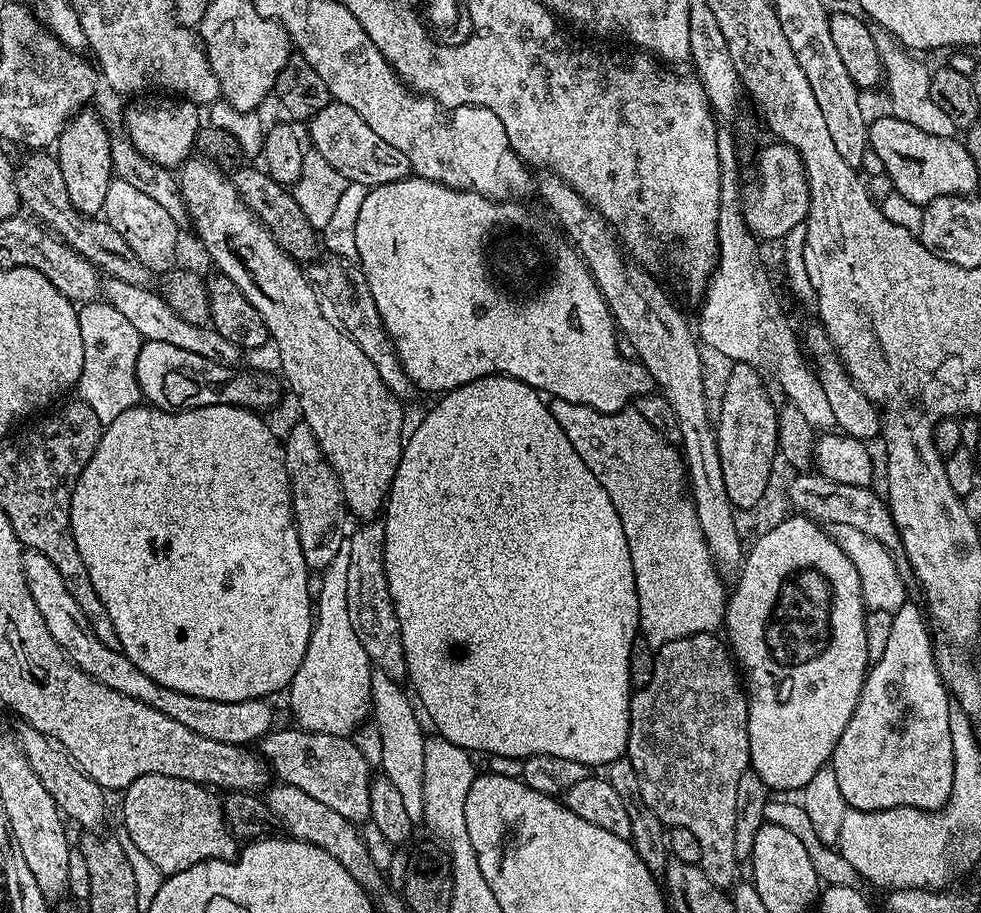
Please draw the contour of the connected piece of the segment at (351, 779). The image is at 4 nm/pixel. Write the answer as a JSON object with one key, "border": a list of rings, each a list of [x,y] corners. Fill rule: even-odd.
{"border":[[[299,726],[291,727],[277,727],[259,741],[258,751],[268,761],[271,775],[281,784],[298,786],[302,794],[310,794],[310,798],[330,806],[330,810],[342,814],[342,818],[353,822],[367,821],[374,772],[362,758],[354,740],[334,734],[306,732]]]}

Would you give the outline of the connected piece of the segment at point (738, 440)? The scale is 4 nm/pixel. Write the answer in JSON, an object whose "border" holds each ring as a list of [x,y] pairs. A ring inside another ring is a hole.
{"border":[[[735,362],[726,378],[720,400],[720,412],[716,422],[716,441],[718,442],[719,461],[722,462],[722,478],[726,485],[726,494],[730,494],[733,509],[748,509],[754,506],[758,498],[765,493],[770,479],[771,467],[778,455],[779,442],[778,418],[774,406],[770,404],[770,390],[760,376],[761,371],[749,363]]]}

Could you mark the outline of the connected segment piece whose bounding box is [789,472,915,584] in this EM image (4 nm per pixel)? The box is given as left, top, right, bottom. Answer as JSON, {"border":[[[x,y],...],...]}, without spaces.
{"border":[[[817,472],[797,473],[790,482],[789,500],[791,507],[801,515],[807,516],[825,525],[846,524],[864,534],[878,540],[882,546],[893,553],[898,574],[905,583],[915,579],[909,558],[905,555],[902,546],[900,530],[893,520],[892,512],[887,506],[887,501],[875,493],[876,490],[860,486],[843,485],[832,482],[830,479]]]}

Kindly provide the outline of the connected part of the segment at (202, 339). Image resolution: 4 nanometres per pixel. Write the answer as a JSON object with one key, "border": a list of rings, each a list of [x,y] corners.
{"border":[[[113,278],[109,279],[102,288],[107,303],[113,304],[118,314],[123,314],[130,321],[130,326],[138,330],[141,341],[168,342],[181,350],[188,350],[200,354],[203,358],[212,359],[215,363],[231,366],[236,364],[235,360],[242,356],[241,348],[234,346],[234,342],[222,338],[222,334],[218,334],[218,330],[210,326],[206,328],[194,326],[191,322],[178,318],[178,314],[174,314],[174,310],[170,310],[170,306],[164,301],[163,295],[159,291],[152,291],[151,287],[131,285]]]}

